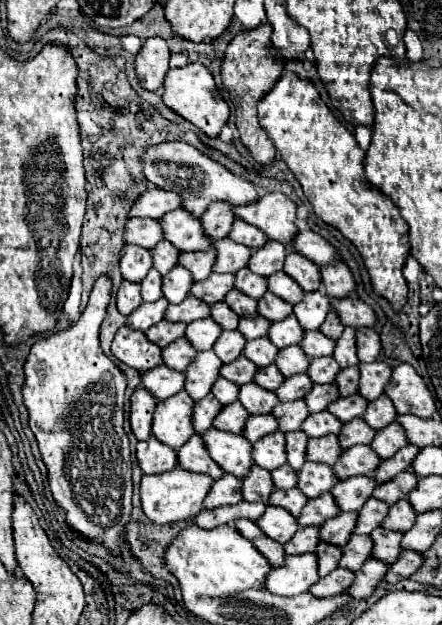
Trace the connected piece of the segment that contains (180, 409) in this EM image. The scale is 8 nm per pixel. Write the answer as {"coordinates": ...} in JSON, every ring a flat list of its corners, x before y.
{"coordinates":[[186,391,158,401,152,421,152,435,172,449,182,447,190,439,190,435,194,435,192,405,194,401,190,399,190,395,186,395]]}

